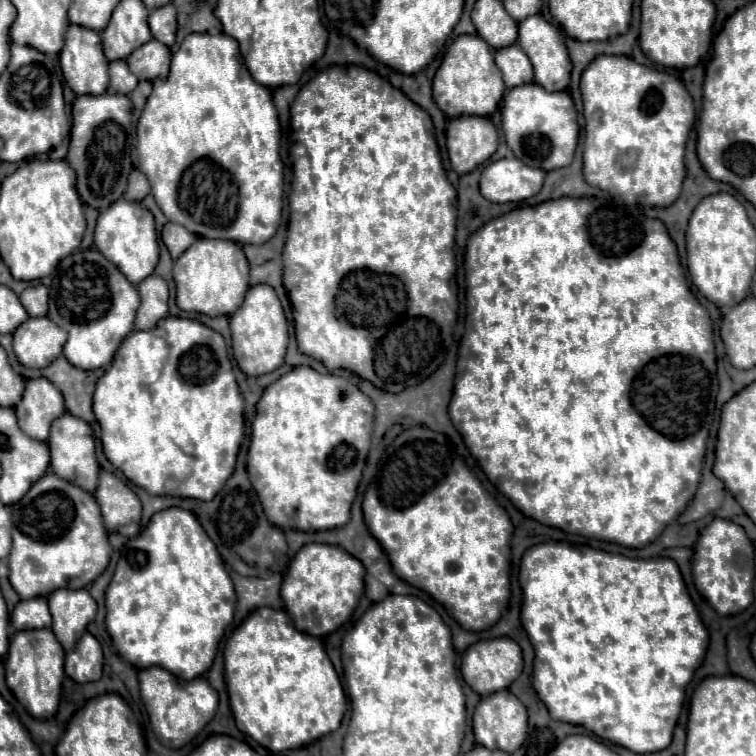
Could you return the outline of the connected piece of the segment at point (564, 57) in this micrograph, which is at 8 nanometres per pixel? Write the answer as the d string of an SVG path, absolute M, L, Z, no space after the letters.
M531 15L519 21L519 39L517 45L529 55L535 69L535 83L539 83L547 91L565 91L571 77L571 61L563 41L563 35L557 27L547 23L541 15Z

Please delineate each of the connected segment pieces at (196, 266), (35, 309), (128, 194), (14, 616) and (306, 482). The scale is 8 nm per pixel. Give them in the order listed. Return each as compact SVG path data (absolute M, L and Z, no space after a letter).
M199 237L173 265L173 279L177 287L177 307L183 311L197 311L211 317L231 315L243 303L249 289L249 263L241 245L227 239Z
M31 285L27 287L21 295L21 305L29 313L29 317L45 317L47 315L47 301L49 301L49 291L45 285Z
M133 169L131 175L129 175L129 185L127 185L127 191L125 191L125 199L141 201L147 193L149 193L147 177L139 169Z
M33 597L19 601L11 613L11 623L8 625L9 635L21 629L41 629L51 627L51 613L47 609L45 597Z
M293 367L289 373L271 383L259 403L251 425L251 445L247 453L247 473L259 495L267 519L281 529L323 531L335 529L349 521L351 503L371 447L373 403L351 381L335 375L321 375L311 367Z

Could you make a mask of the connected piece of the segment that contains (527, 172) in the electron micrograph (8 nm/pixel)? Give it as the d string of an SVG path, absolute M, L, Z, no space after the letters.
M497 159L489 163L479 179L479 191L487 201L523 201L539 193L545 171L531 169L519 159Z

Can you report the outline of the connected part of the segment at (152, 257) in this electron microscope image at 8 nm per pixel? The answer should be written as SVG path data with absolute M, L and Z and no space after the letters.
M115 201L109 209L101 211L95 227L95 247L107 257L111 263L119 265L121 273L131 281L139 283L143 277L149 277L159 259L159 245L155 233L155 219L147 209L141 209L129 201Z

